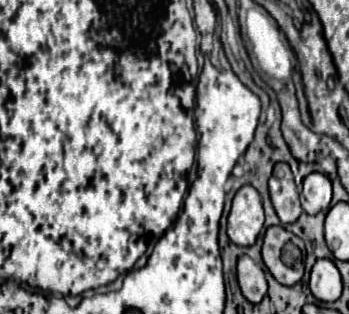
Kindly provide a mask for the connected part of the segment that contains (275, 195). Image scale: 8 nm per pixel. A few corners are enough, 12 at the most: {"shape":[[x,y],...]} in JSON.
{"shape":[[276,164],[270,198],[282,224],[300,218],[288,164]]}

